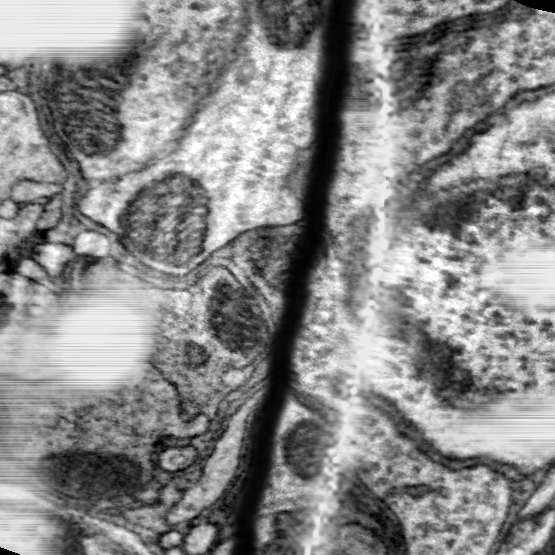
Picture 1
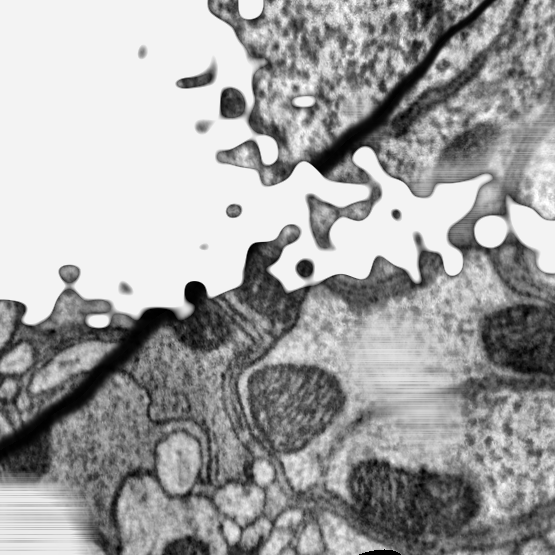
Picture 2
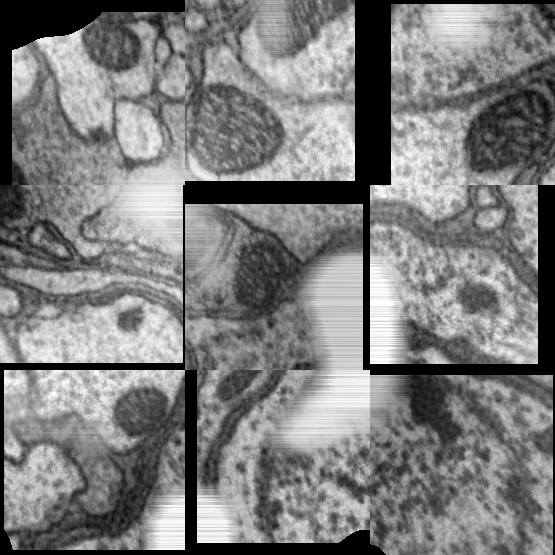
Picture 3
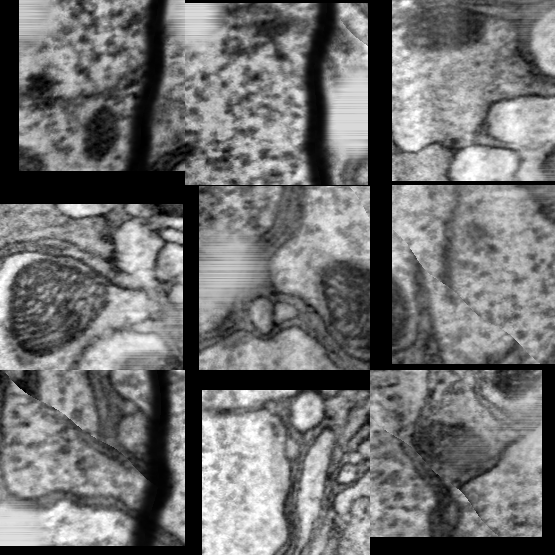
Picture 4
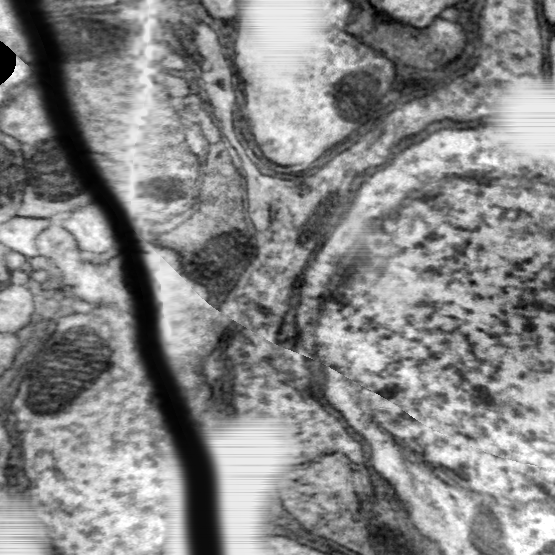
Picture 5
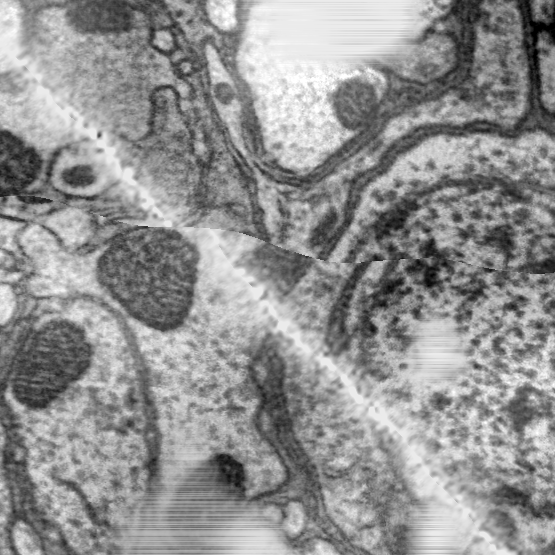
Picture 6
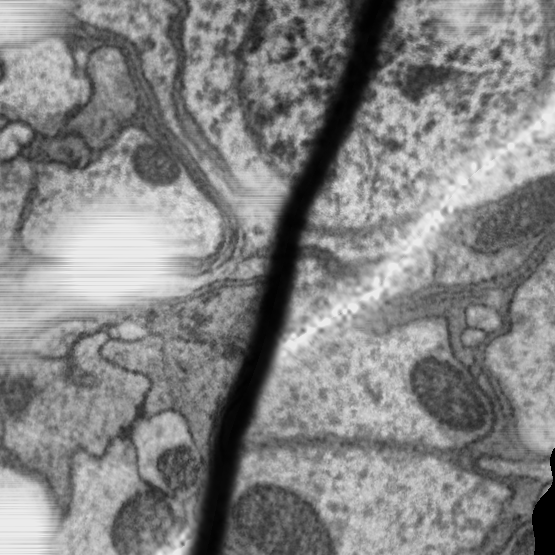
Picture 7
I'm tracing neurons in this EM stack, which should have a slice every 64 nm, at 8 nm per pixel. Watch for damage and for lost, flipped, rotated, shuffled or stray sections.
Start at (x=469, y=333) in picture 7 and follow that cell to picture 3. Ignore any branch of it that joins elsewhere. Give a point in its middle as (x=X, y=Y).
(x=485, y=195)

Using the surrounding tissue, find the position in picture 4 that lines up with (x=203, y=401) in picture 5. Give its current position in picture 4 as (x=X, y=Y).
(x=306, y=194)

